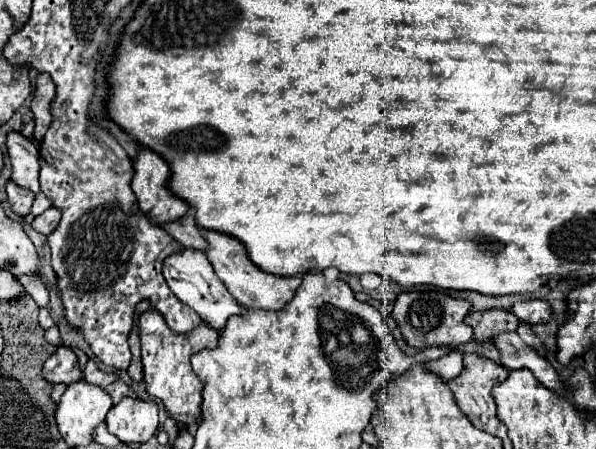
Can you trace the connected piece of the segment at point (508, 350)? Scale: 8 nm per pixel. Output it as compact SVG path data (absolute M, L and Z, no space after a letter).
M499 333L493 339L493 345L497 347L499 355L501 355L501 365L505 369L529 369L533 371L533 375L549 389L563 389L561 381L555 373L555 369L543 359L539 357L533 349L529 349L523 339L517 333Z

